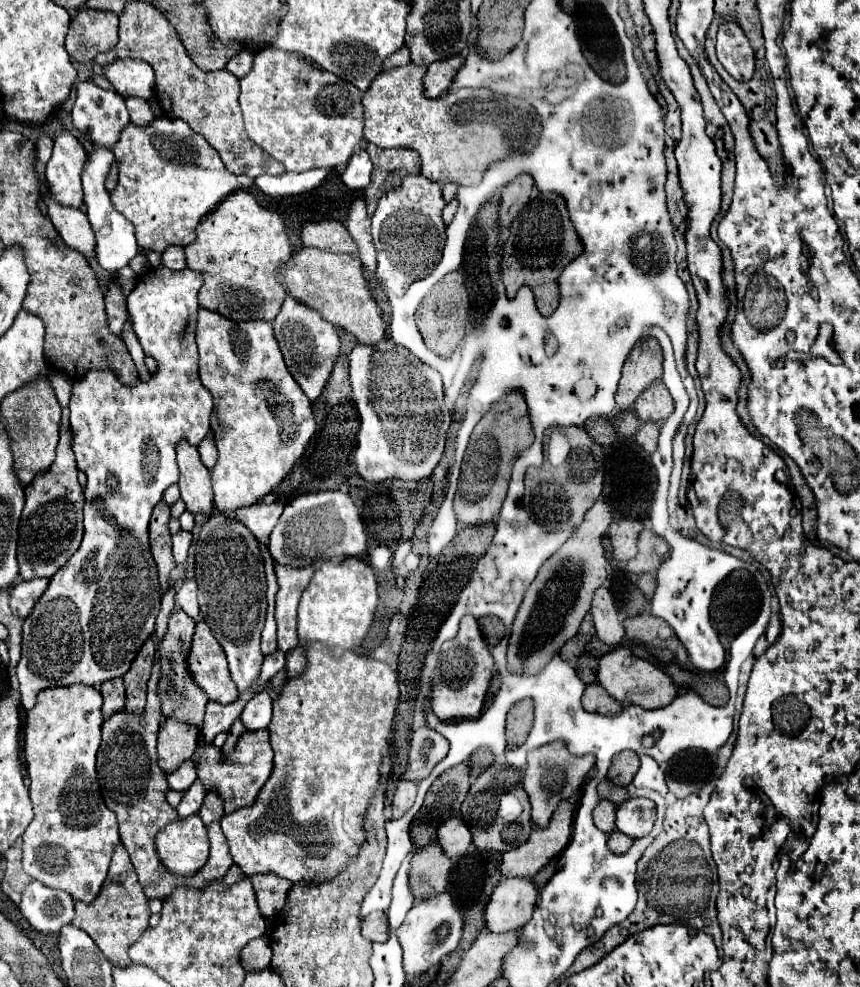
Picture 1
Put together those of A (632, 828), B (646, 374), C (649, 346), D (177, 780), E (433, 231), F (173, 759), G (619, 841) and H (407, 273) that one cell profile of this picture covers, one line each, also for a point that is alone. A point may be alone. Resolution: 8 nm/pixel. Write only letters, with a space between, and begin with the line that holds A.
A
B C
D
E H
F
G

